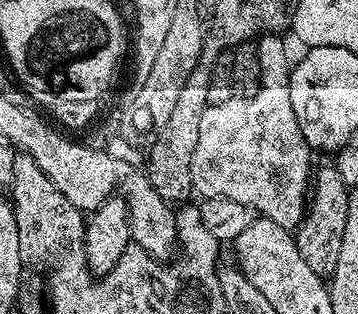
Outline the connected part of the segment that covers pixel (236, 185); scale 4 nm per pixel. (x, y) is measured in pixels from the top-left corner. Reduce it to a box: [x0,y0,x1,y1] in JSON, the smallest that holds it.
[191,33,311,229]

